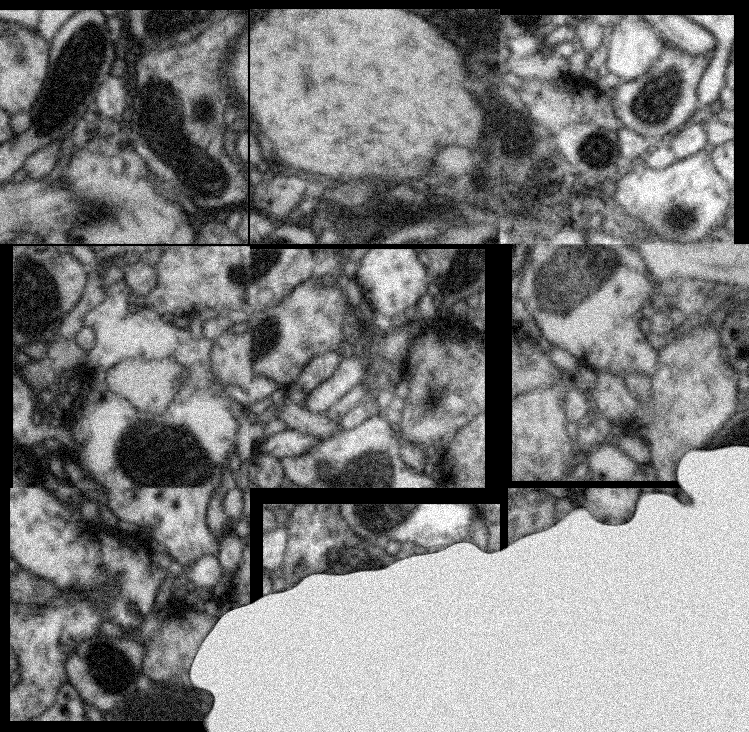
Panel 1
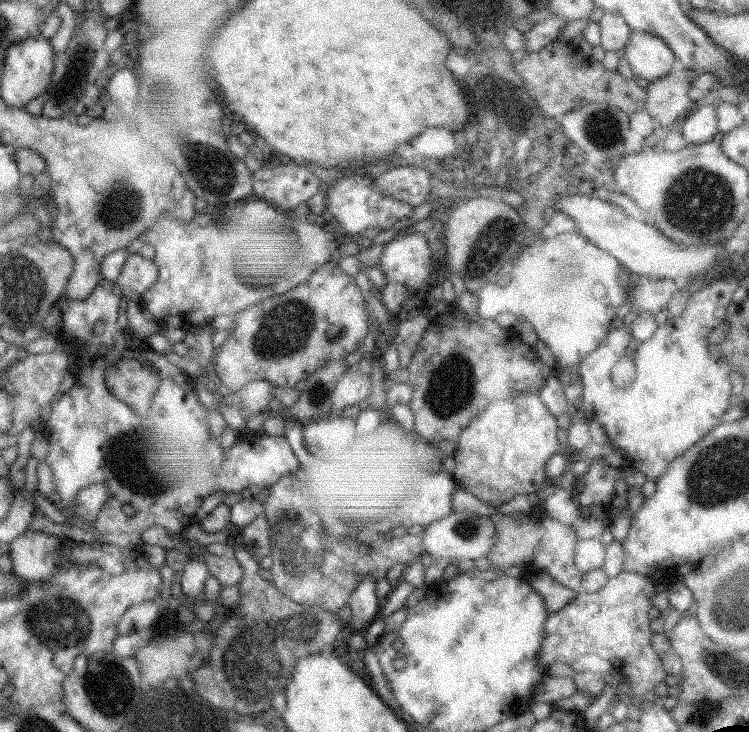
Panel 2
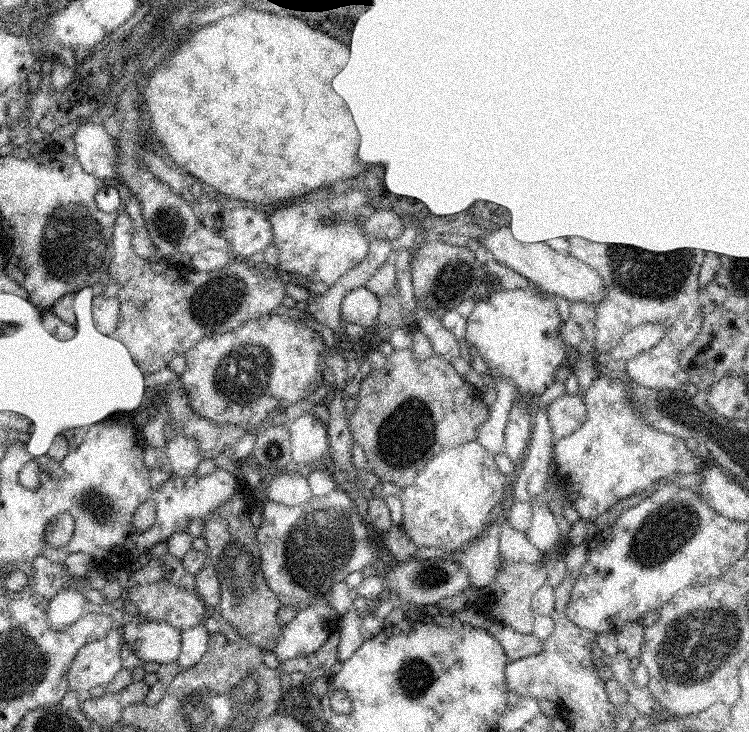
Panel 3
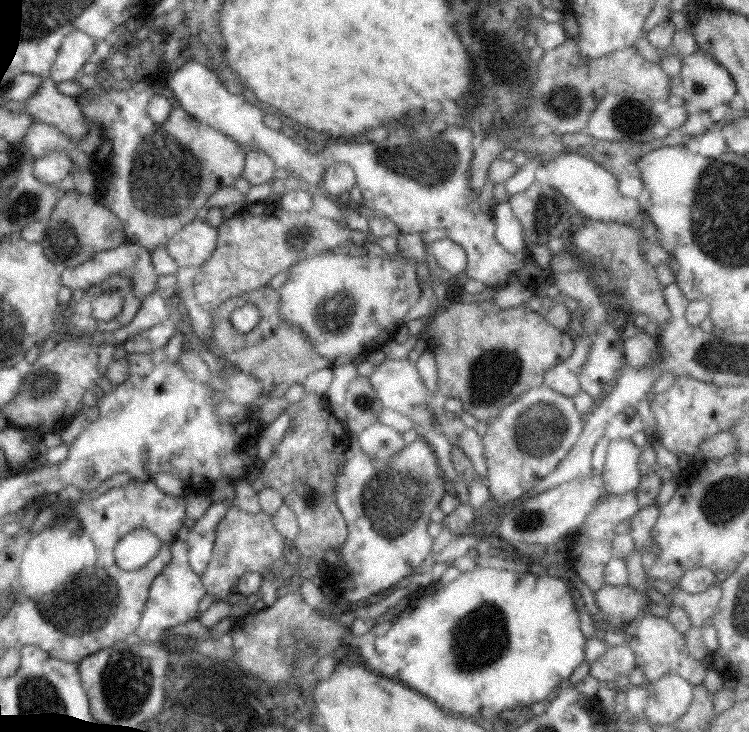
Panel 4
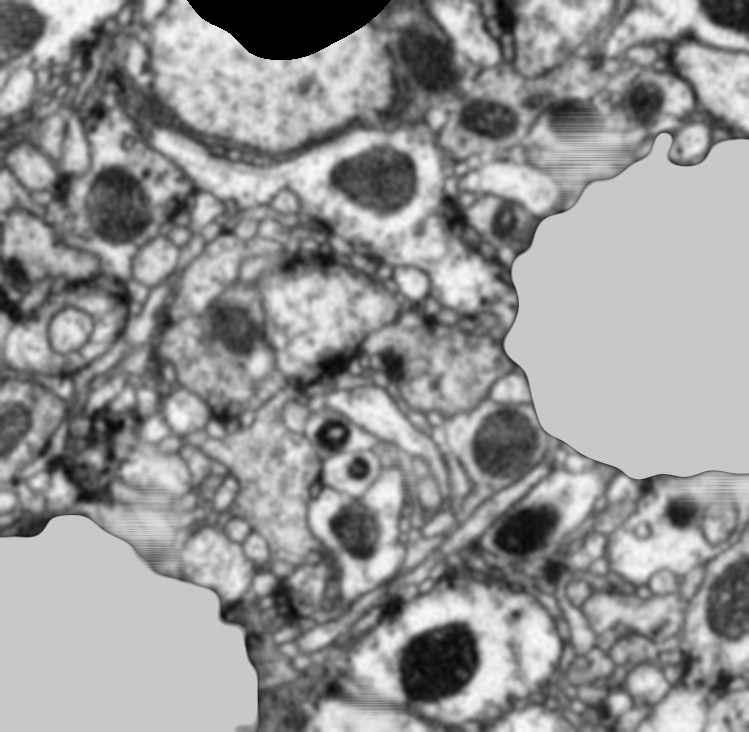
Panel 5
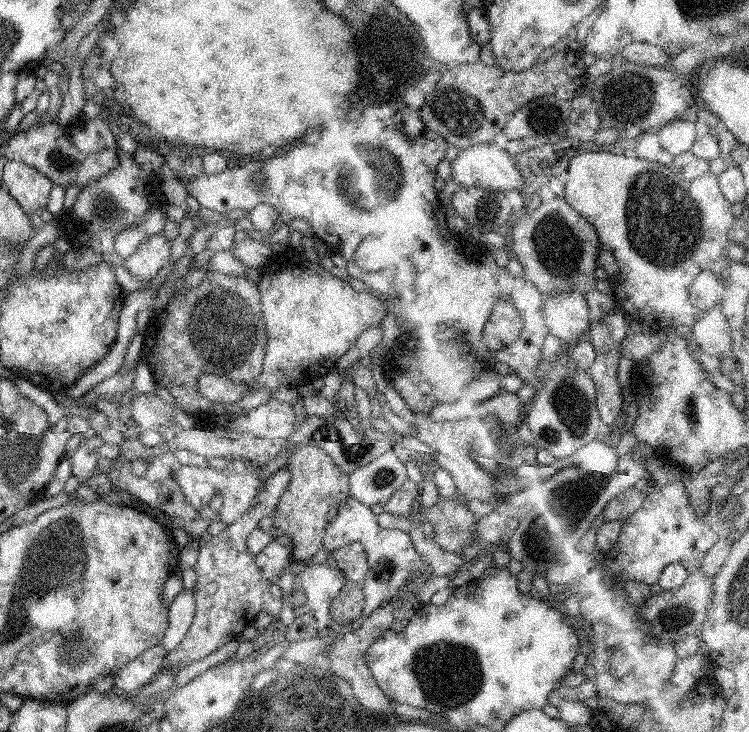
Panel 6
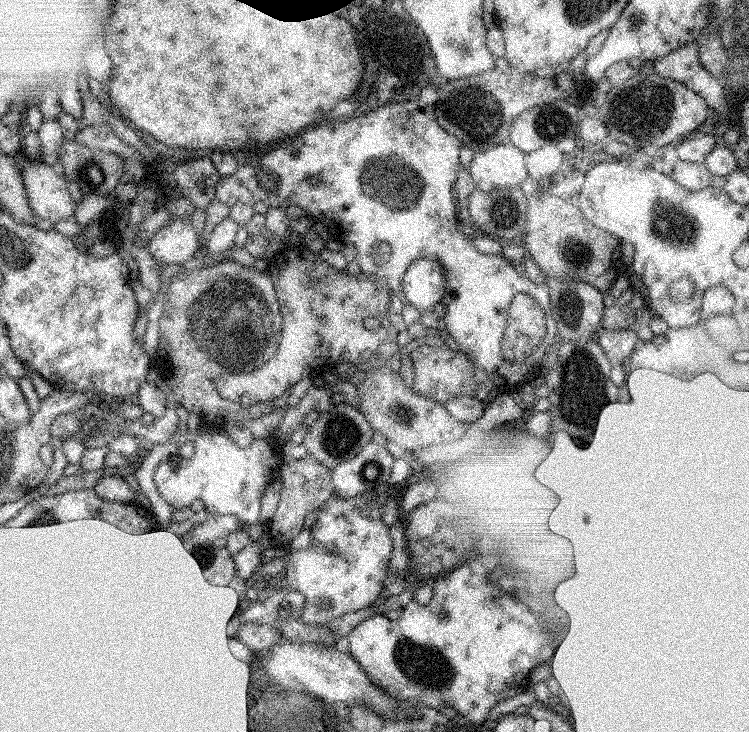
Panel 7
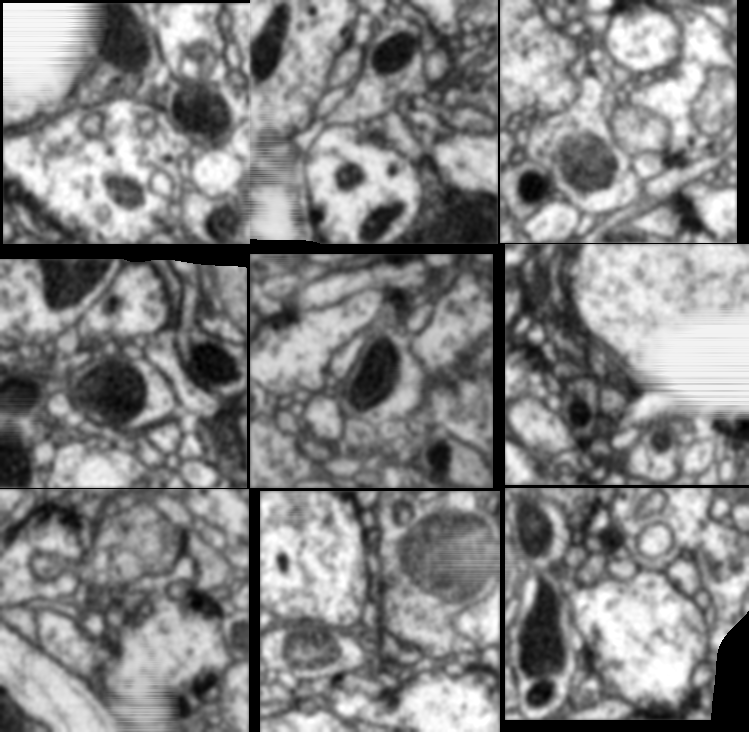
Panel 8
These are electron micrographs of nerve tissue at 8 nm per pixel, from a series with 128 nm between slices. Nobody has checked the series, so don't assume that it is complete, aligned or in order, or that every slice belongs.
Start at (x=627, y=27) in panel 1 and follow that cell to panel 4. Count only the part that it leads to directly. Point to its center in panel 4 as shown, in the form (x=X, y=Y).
(x=703, y=83)

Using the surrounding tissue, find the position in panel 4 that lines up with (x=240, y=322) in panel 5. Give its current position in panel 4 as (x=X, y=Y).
(x=281, y=299)

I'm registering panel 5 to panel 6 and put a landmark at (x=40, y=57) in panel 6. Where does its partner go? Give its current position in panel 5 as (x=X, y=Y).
(x=52, y=52)

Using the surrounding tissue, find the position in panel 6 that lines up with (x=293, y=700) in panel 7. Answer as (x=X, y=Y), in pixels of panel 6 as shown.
(x=311, y=707)

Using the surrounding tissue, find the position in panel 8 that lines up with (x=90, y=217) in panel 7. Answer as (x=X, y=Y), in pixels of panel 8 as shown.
(x=568, y=434)

